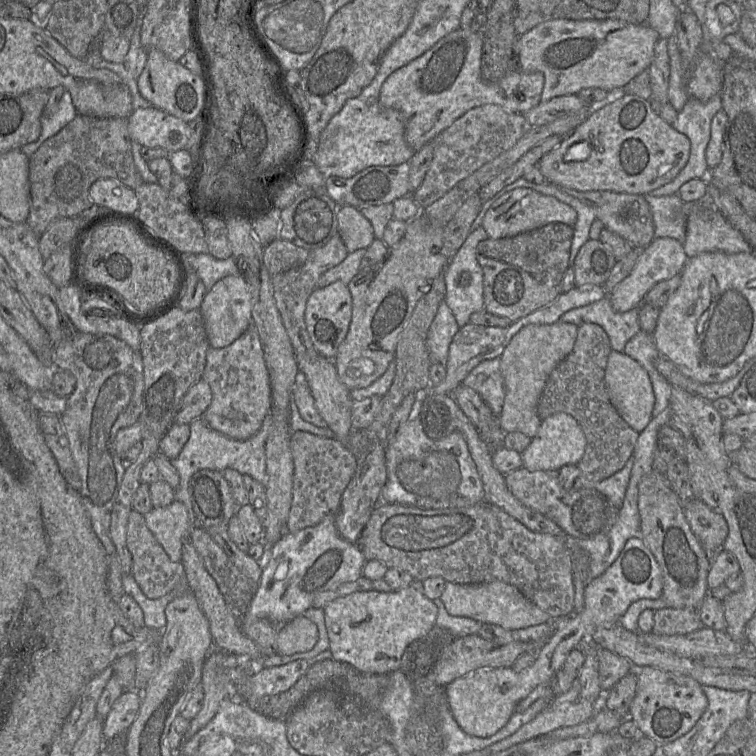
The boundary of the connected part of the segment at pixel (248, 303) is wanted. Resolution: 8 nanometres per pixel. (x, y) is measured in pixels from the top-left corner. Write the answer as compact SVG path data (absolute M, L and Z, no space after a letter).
M236 258L242 275L229 275L214 284L206 292L200 306L209 346L225 348L238 339L251 325L252 297L246 278L250 268L243 258Z

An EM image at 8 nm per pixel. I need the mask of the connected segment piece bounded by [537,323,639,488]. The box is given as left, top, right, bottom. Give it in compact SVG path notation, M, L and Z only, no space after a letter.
M584 323L578 326L577 338L572 351L551 372L538 401L537 411L541 420L555 413L563 412L571 415L581 426L585 435L586 446L577 466L581 472L583 488L593 488L596 483L622 469L633 455L639 437L639 432L632 429L619 415L606 390L605 372L611 351L609 337L600 325Z

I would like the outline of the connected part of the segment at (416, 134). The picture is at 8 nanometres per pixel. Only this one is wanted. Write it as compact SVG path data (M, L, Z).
M459 27L384 81L379 103L402 115L404 137L414 152L474 107L496 104L510 112L525 113L540 103L545 81L542 73L526 73L518 69L497 81L486 81L481 76L482 52L481 33Z

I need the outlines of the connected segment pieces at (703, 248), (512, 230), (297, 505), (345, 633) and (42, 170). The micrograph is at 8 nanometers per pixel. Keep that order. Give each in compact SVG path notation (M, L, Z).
M712 205L688 215L683 246L688 258L705 252L752 252L741 232Z
M516 188L502 195L490 206L483 218L482 226L490 239L500 239L531 231L552 222L574 226L576 220L577 212L555 197L529 188Z
M292 431L290 448L294 471L287 527L290 533L296 533L318 524L329 514L337 513L342 495L356 471L358 458L337 438L306 431Z
M420 582L390 592L353 592L329 602L323 609L332 658L349 663L361 673L398 670L406 647L425 636L436 622L438 608L421 591Z
M77 114L30 156L30 211L26 223L40 236L54 220L76 217L92 207L89 189L101 178L118 180L133 190L144 183L133 160L128 120Z

